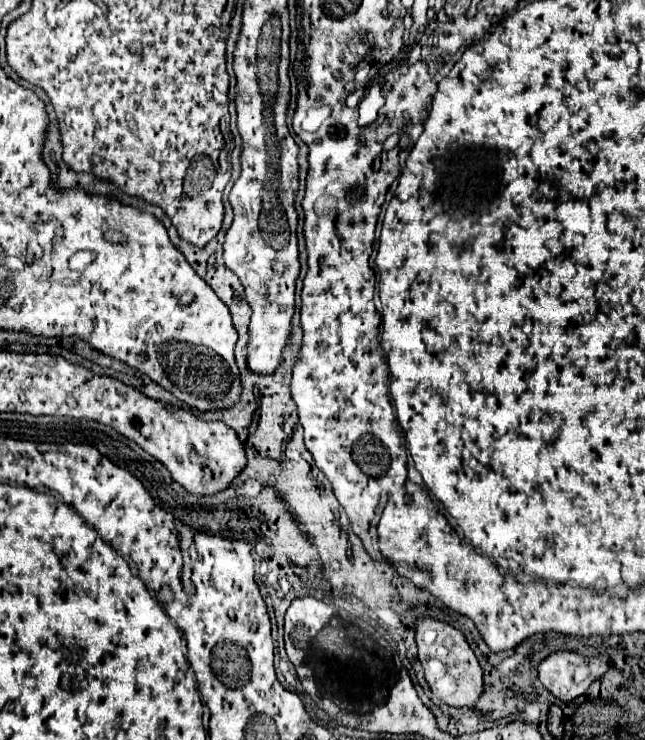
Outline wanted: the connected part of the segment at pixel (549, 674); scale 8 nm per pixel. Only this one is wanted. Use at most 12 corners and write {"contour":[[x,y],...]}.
{"contour":[[549,654],[541,684],[571,702],[609,670],[605,654]]}

